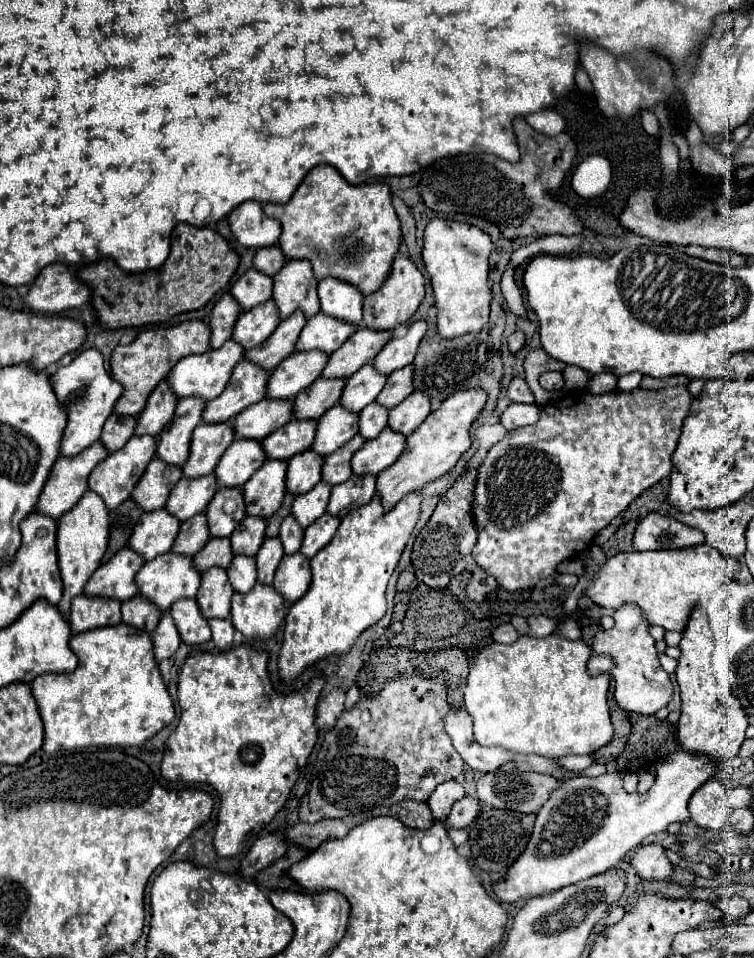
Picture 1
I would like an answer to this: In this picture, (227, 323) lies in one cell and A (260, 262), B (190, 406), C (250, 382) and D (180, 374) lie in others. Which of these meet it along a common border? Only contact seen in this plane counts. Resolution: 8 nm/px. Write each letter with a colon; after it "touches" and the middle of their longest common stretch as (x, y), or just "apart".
A: apart
B: apart
C: apart
D: touches (220, 346)

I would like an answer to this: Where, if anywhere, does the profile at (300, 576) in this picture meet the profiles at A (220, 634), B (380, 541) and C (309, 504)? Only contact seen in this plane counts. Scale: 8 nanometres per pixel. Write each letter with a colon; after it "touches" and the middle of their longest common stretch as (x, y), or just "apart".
A: apart
B: touches (309, 584)
C: apart

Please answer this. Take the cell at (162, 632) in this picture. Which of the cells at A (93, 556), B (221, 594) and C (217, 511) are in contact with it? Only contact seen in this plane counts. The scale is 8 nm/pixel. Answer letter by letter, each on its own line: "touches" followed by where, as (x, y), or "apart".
A: apart
B: apart
C: apart

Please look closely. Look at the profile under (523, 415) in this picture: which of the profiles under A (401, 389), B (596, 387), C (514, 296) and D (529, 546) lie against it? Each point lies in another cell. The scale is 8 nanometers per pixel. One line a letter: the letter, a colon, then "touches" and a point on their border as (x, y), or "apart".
A: apart
B: apart
C: apart
D: touches (529, 424)

